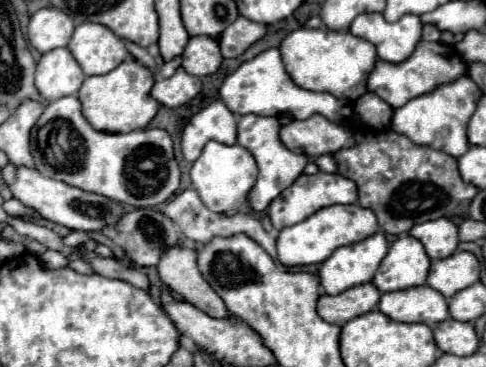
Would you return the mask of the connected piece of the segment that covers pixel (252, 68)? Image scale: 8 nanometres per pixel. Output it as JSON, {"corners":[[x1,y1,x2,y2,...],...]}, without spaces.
{"corners":[[267,49,267,51,259,53,251,61,245,61,229,77,225,77,225,81,219,89,219,97,227,105,227,109,231,109,237,115,291,113,295,119,307,119,307,117,319,113,331,121,341,123,341,121,347,121,349,115,353,113,353,109,347,103,339,101,331,93,315,93,315,91,307,91,307,89,297,87,283,67,279,49]]}

